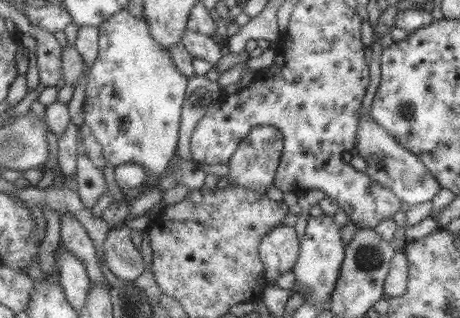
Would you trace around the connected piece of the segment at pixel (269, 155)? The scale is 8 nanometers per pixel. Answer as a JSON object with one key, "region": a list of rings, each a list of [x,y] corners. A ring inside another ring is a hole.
{"region":[[[259,125],[239,142],[226,164],[229,172],[226,178],[233,181],[234,186],[243,187],[253,191],[256,195],[265,196],[269,185],[273,184],[279,159],[282,155],[283,136],[281,130],[268,125]]]}

